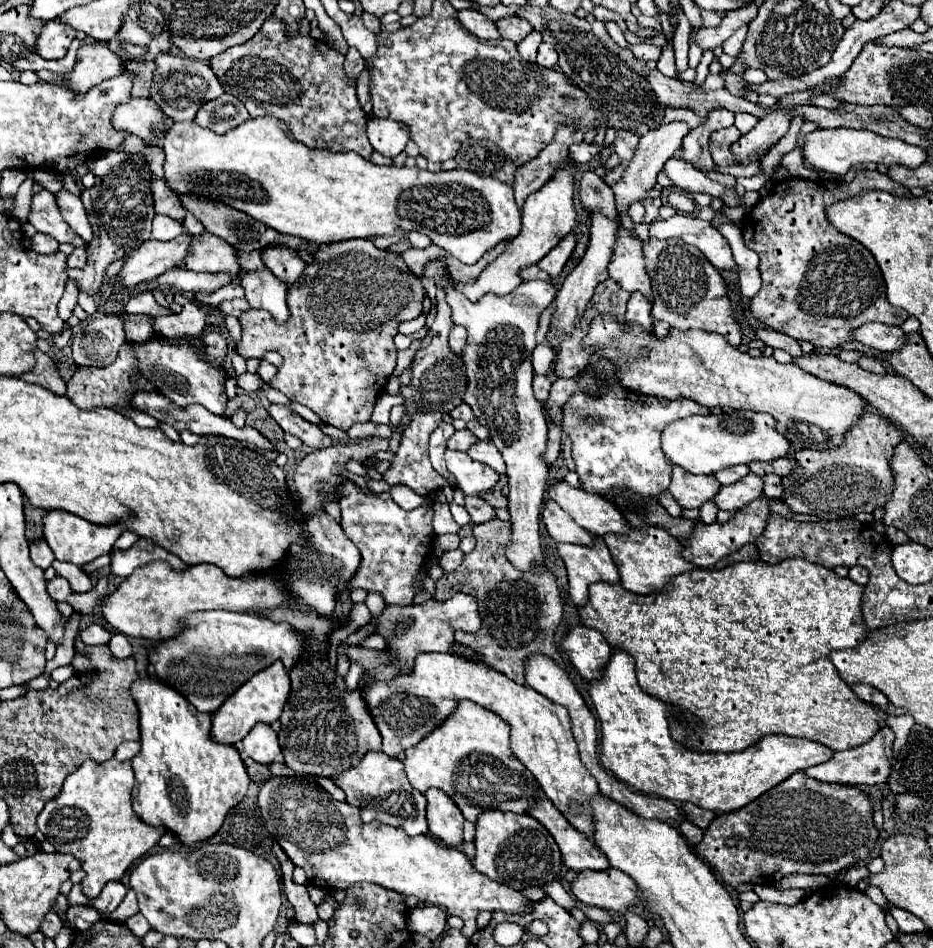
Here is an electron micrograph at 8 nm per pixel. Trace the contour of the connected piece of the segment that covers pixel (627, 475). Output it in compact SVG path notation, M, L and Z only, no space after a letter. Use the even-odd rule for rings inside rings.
M627 389L609 391L601 399L593 401L585 393L573 395L565 405L565 433L573 441L573 461L577 465L579 479L587 493L611 493L633 491L641 497L659 499L671 485L673 463L661 449L661 431L675 419L689 417L693 413L709 415L707 407L693 403L691 399L657 399ZM595 415L595 423L587 423L587 417Z

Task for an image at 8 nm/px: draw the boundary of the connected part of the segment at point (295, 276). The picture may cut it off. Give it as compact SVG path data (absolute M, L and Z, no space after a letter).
M267 247L265 251L261 251L261 255L269 271L285 285L293 287L301 281L305 261L299 257L297 251L289 251L289 247Z

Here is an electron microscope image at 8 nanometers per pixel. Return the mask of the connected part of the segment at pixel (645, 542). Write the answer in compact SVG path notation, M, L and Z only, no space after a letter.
M649 527L649 529L641 529L641 531L631 529L625 535L605 535L603 539L605 539L607 549L611 551L613 561L619 565L621 585L633 593L651 595L651 593L667 591L669 583L677 575L699 569L695 563L691 563L683 557L685 545L661 527Z

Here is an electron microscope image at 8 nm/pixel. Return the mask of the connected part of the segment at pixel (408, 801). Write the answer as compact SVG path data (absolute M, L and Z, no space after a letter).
M367 751L357 767L335 775L333 783L345 791L347 803L359 809L361 821L379 821L391 827L401 827L411 837L427 833L427 799L419 791L413 791L413 787L409 787L403 763L399 759L393 759L383 751Z

